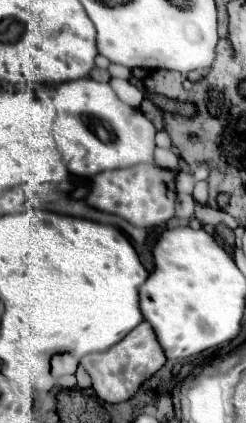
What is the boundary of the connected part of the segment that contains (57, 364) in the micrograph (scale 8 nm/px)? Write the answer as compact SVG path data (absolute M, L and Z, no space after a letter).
M68 353L54 355L52 357L52 375L58 379L58 377L62 377L66 373L76 373L78 365L80 365L80 361L74 355L68 355Z

